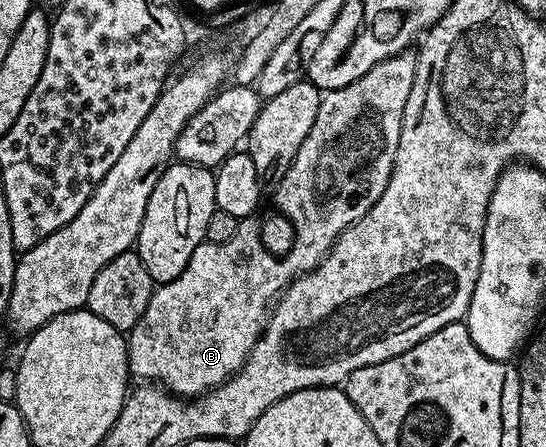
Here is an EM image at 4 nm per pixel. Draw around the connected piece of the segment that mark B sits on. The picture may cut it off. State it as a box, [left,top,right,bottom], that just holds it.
[128,49,416,400]

